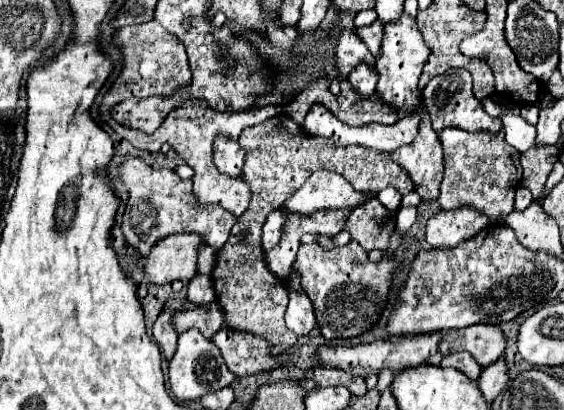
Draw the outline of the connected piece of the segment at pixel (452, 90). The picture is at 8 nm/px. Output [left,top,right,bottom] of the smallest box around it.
[423,69,503,133]

